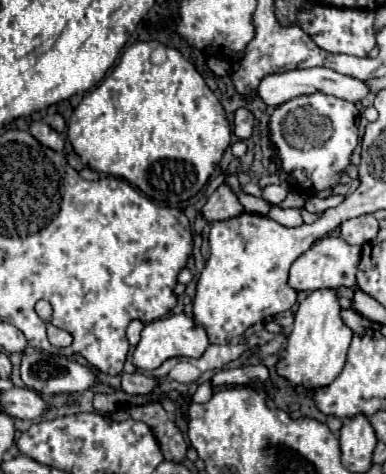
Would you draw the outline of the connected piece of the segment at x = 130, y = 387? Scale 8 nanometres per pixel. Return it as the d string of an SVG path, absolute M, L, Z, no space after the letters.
M140 372L122 376L122 390L128 394L152 394L154 386L156 386L156 378L144 376Z

